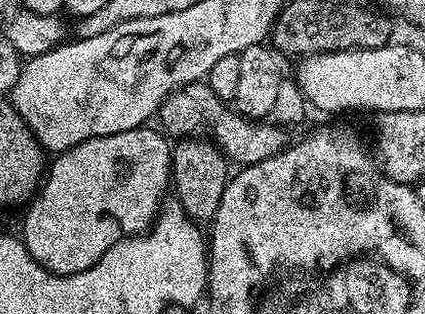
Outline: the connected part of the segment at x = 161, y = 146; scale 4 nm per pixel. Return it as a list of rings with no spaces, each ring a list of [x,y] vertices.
[[[153,127],[123,131],[119,135],[92,137],[52,158],[53,166],[51,161],[39,192],[28,202],[29,210],[25,213],[25,233],[23,232],[25,250],[40,263],[42,269],[46,269],[48,273],[62,275],[73,273],[71,263],[75,263],[75,259],[71,253],[79,253],[77,247],[87,243],[85,233],[87,233],[89,219],[93,223],[93,215],[97,211],[101,209],[109,211],[111,197],[113,197],[111,211],[117,211],[117,215],[121,211],[123,217],[141,215],[143,209],[151,213],[154,211],[153,207],[163,207],[167,190],[171,185],[171,145],[160,132],[157,134],[155,130],[149,128]]]

